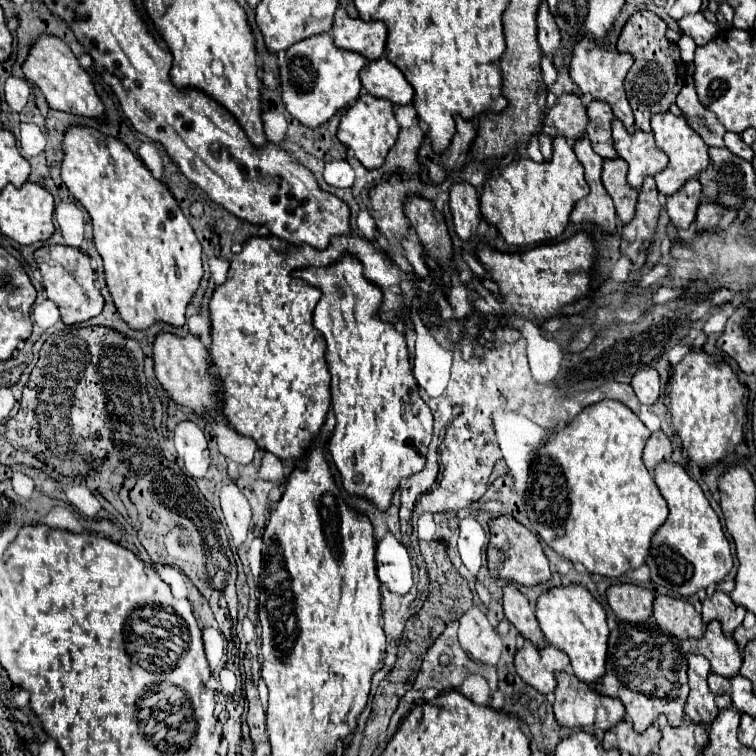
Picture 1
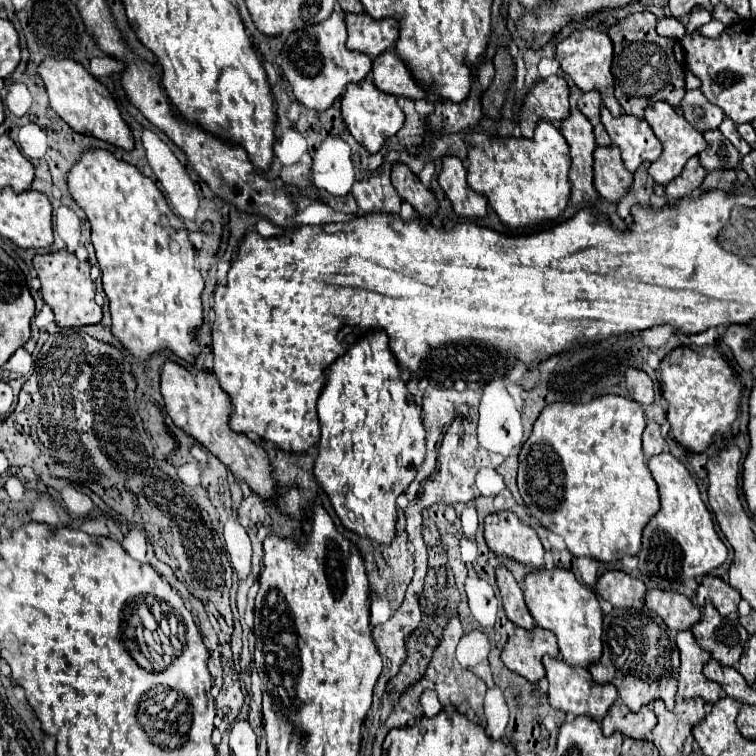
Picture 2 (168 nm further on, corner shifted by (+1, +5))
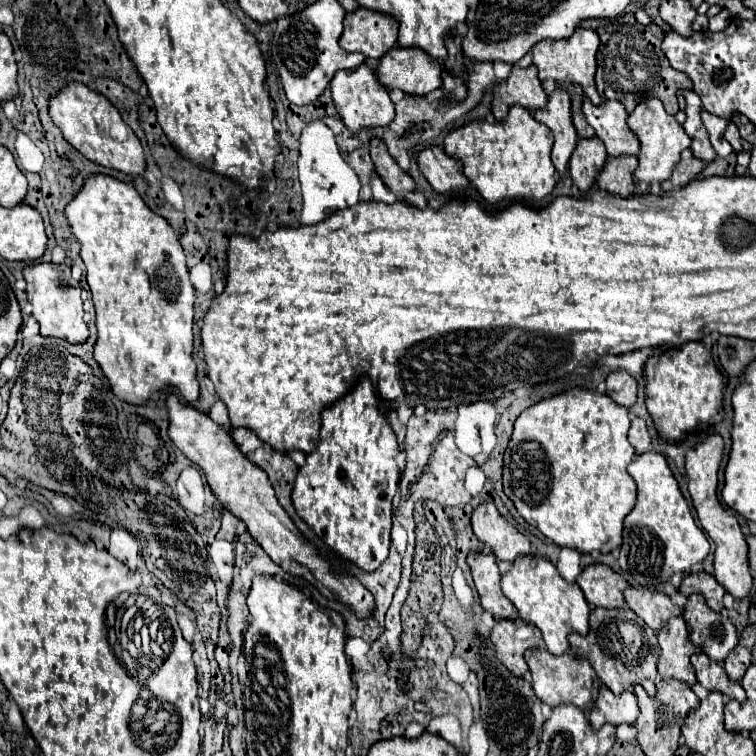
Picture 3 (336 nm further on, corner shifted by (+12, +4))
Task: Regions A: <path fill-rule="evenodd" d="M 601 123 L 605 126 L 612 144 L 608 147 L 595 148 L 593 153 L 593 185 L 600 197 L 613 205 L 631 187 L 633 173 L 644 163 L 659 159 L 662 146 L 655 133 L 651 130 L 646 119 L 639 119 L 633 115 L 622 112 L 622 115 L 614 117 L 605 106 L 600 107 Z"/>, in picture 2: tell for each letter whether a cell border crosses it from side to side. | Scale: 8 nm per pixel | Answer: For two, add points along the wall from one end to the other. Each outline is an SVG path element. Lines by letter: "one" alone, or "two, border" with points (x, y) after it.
A: two, border (611, 144), (614, 144), (619, 149), (621, 160), (631, 174)

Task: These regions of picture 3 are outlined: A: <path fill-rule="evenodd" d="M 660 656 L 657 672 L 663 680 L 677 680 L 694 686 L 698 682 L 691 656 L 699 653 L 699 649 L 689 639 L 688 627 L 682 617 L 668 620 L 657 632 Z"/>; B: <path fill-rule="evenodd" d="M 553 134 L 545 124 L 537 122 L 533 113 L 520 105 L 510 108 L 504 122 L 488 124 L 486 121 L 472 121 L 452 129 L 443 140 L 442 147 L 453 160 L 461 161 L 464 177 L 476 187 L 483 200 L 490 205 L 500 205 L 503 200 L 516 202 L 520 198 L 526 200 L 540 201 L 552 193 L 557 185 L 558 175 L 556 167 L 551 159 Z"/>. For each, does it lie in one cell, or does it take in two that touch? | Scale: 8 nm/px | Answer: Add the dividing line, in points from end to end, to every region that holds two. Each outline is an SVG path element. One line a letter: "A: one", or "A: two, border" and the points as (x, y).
A: one
B: one

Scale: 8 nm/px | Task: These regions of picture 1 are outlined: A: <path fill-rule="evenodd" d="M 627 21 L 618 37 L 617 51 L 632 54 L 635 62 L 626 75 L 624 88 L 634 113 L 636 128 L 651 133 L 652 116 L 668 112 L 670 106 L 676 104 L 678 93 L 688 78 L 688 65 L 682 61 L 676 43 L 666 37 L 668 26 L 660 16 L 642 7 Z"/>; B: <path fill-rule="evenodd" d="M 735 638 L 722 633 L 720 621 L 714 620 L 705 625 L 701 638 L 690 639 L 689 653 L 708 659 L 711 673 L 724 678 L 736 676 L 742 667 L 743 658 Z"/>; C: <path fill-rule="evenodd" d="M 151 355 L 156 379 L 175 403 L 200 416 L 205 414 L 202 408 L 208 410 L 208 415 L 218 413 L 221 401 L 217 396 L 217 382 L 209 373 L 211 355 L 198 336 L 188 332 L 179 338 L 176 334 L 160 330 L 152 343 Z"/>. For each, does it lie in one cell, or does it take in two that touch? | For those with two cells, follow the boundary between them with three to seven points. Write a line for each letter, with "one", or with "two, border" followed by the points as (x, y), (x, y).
A: one
B: one
C: one

